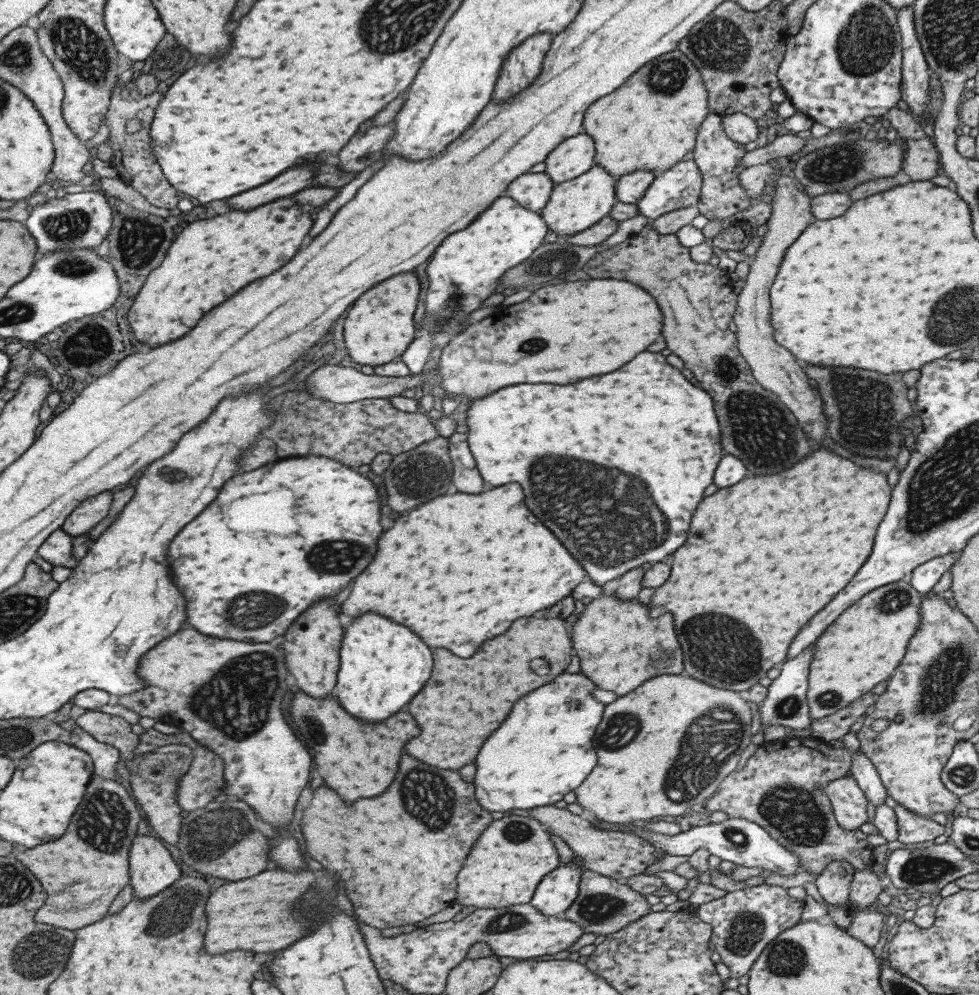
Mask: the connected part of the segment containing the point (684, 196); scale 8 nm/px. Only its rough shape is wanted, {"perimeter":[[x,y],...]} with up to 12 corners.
{"perimeter":[[692,159],[656,173],[636,202],[651,220],[697,202]]}

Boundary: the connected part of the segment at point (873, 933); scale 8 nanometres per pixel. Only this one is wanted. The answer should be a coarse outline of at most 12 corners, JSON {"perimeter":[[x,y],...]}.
{"perimeter":[[871,906],[857,911],[845,932],[871,948],[884,919]]}

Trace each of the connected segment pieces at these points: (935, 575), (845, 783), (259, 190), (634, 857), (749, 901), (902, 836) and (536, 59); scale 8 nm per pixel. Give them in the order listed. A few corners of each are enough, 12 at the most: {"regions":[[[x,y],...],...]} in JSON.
{"regions":[[[957,553],[933,557],[913,568],[908,583],[921,595],[949,570]],[[853,777],[829,781],[824,793],[845,832],[867,822],[867,799]],[[311,164],[285,170],[275,180],[229,198],[247,210],[303,190],[313,180]],[[553,805],[528,816],[584,868],[615,881],[664,854],[644,838],[600,829]],[[762,883],[695,909],[731,978],[748,974],[803,901]],[[901,805],[893,808],[903,844],[927,842],[944,826]],[[535,34],[505,55],[493,100],[505,100],[539,74],[549,34]]]}

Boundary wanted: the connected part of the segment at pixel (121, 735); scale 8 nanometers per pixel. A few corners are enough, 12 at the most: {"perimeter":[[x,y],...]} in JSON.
{"perimeter":[[90,710],[75,725],[119,752],[135,748],[138,736],[119,716]]}

